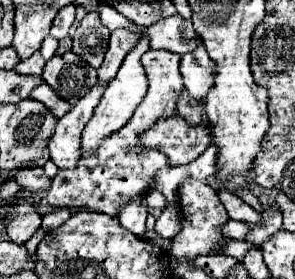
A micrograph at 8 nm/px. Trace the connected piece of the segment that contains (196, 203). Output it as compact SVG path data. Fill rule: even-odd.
M185 179L179 185L179 205L183 211L183 229L173 239L171 257L173 259L195 259L199 255L219 253L219 247L227 241L221 235L221 225L229 221L229 215L223 209L217 193L209 187L209 183L205 179Z

